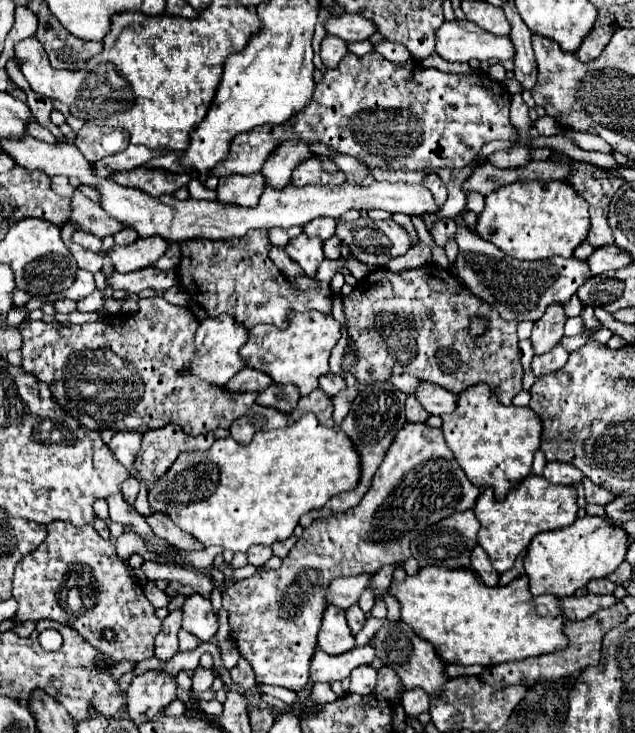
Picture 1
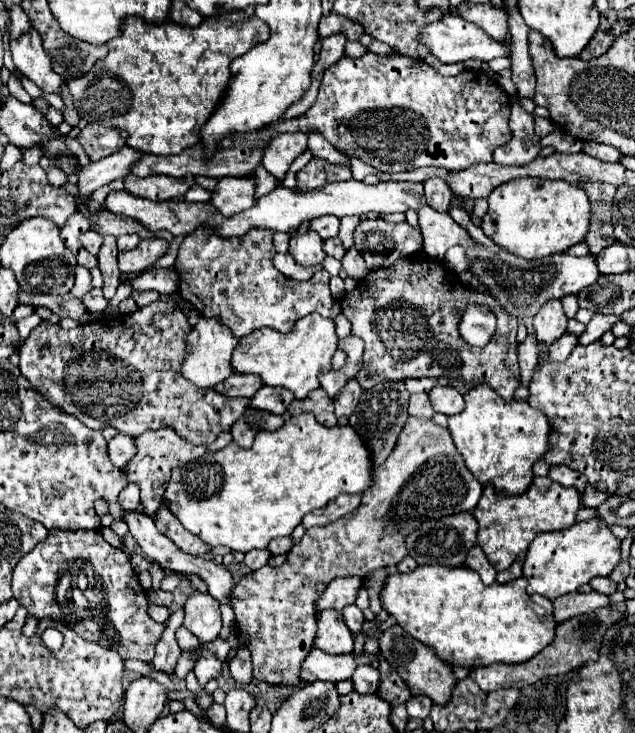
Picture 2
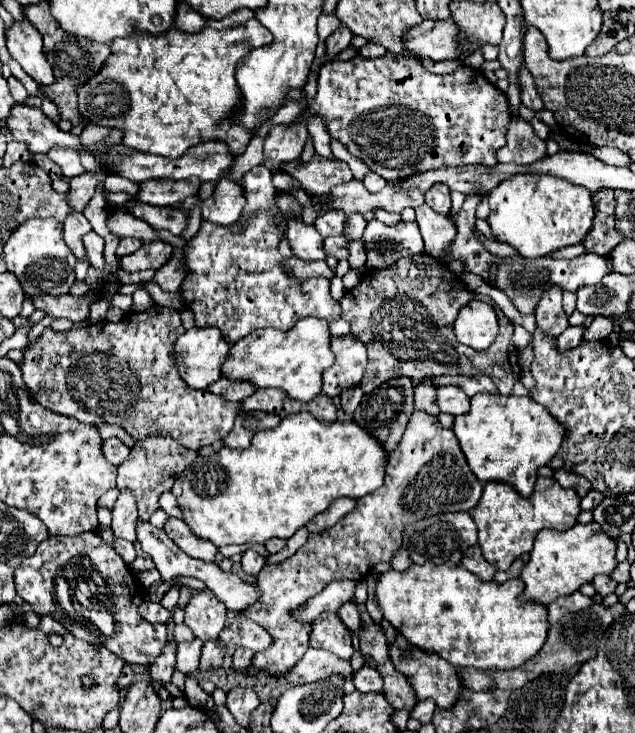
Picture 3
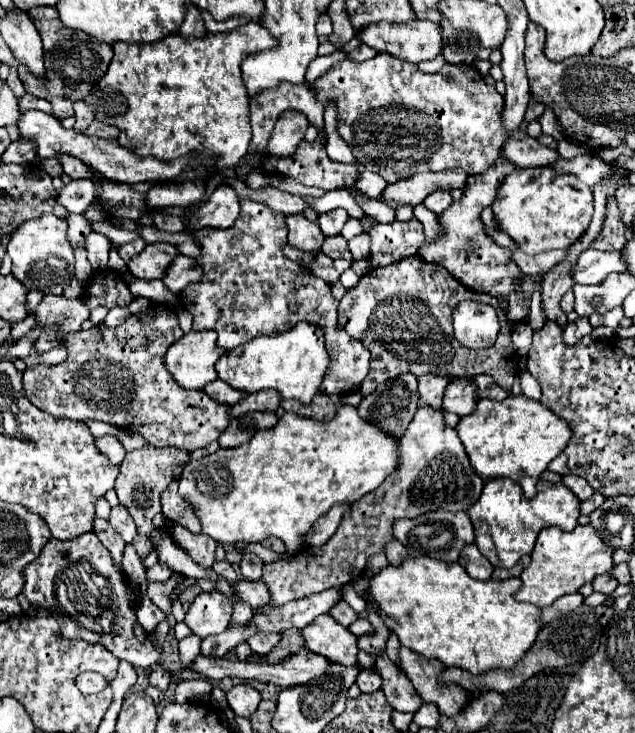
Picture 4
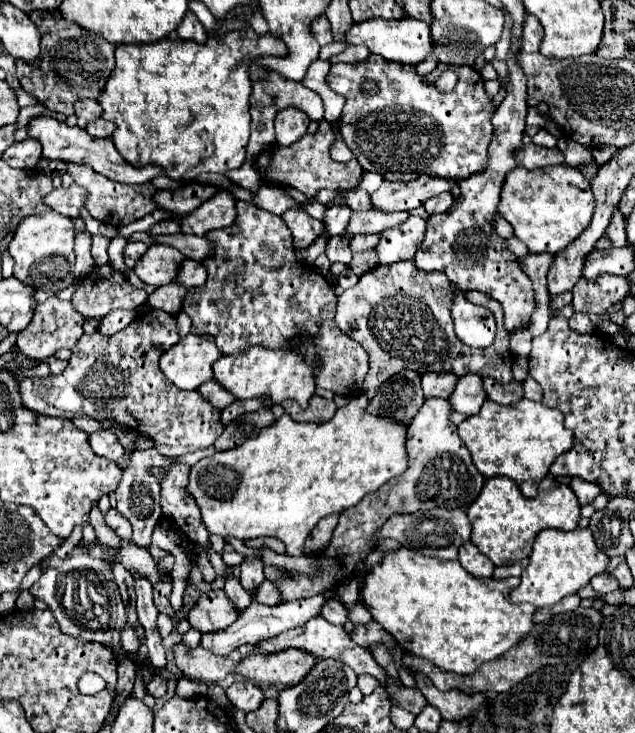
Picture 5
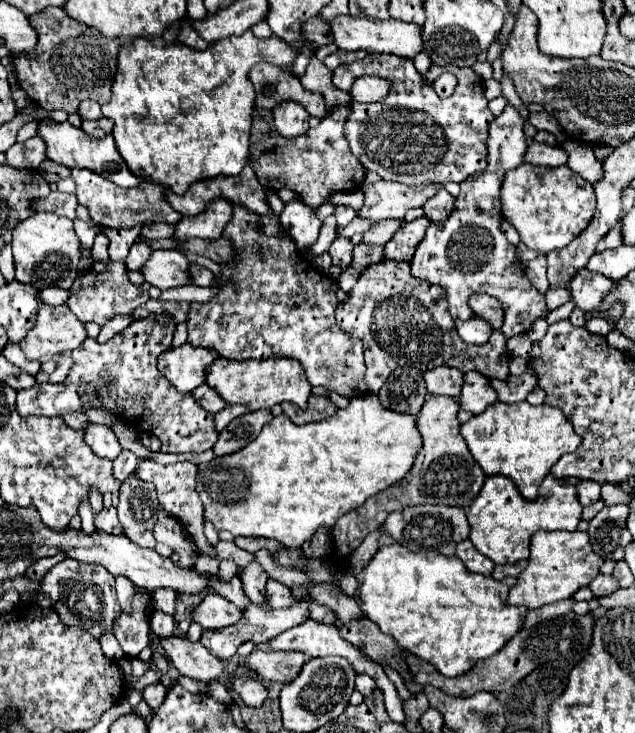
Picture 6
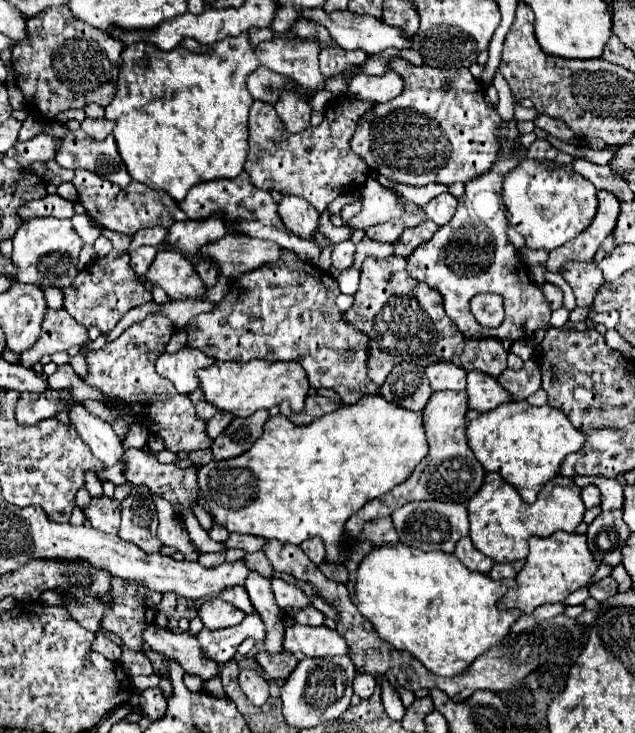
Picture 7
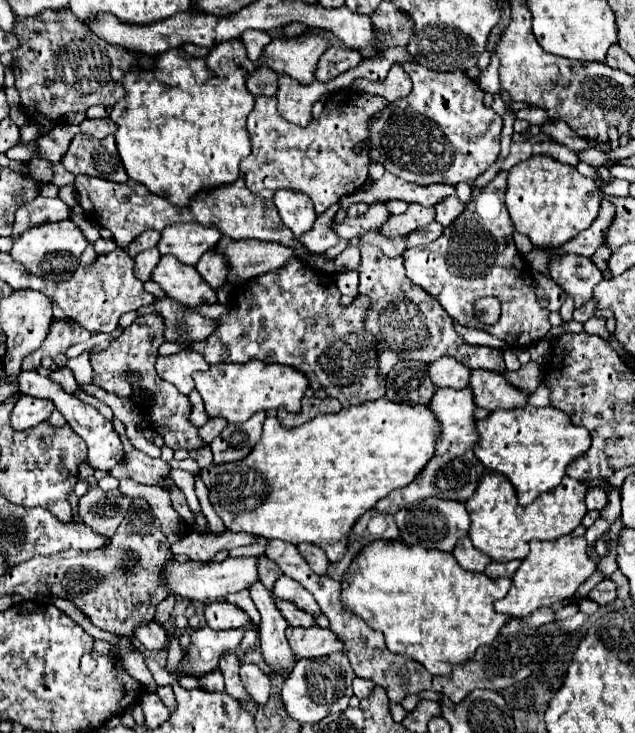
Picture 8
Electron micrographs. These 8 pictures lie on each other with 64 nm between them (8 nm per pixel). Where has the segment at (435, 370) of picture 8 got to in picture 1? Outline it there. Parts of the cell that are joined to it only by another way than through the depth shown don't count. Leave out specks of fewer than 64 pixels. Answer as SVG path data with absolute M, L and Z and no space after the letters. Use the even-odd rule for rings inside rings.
M408 396L406 400L406 420L408 422L426 422L430 418L430 414L420 406L416 396Z

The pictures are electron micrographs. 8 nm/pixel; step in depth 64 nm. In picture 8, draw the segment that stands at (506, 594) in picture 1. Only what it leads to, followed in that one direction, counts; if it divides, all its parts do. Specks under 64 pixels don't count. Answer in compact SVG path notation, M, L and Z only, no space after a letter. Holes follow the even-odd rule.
M374 540L360 550L342 578L342 608L360 616L370 628L380 630L390 652L410 656L434 676L446 676L454 664L466 662L478 646L490 644L510 620L510 616L494 612L492 604L504 598L511 585L510 578L492 579L480 572L462 570L454 556L442 550L406 546L402 540Z

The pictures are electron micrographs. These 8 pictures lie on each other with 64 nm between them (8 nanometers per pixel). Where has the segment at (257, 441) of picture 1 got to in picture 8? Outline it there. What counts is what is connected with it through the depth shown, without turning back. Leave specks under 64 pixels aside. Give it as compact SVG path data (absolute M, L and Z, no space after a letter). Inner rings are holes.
M380 398L362 406L342 408L338 414L320 414L300 428L286 430L278 418L266 418L258 446L240 462L202 470L202 482L210 490L210 502L224 526L264 538L278 538L294 546L308 542L320 546L330 562L338 562L348 544L354 522L396 488L408 486L434 456L442 428L428 404L392 402Z

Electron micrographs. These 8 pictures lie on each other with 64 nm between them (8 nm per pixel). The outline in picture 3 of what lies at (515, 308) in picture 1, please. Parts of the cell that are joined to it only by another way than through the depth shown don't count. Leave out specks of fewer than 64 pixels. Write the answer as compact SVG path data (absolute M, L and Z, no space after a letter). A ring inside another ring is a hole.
M422 204L416 208L416 222L420 226L426 252L434 258L440 258L446 244L454 240L454 224L450 224L448 216L434 212L430 206ZM586 252L572 260L556 260L550 256L530 260L526 264L512 260L512 258L506 258L506 260L510 260L510 264L502 264L502 268L494 268L494 286L498 286L502 292L506 292L522 314L534 314L536 304L542 298L542 292L546 290L548 284L558 284L564 290L576 292L580 286L598 284L606 274L612 272L612 264L608 262L608 258L592 254L592 252Z

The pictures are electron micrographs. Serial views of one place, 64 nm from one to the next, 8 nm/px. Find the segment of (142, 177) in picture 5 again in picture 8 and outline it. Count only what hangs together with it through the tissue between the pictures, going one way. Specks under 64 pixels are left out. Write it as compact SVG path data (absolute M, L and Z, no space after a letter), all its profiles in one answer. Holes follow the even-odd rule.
M78 134L66 156L62 158L62 166L72 174L96 176L112 182L126 182L126 170L122 168L122 160L116 150L114 136L106 136L102 140Z

